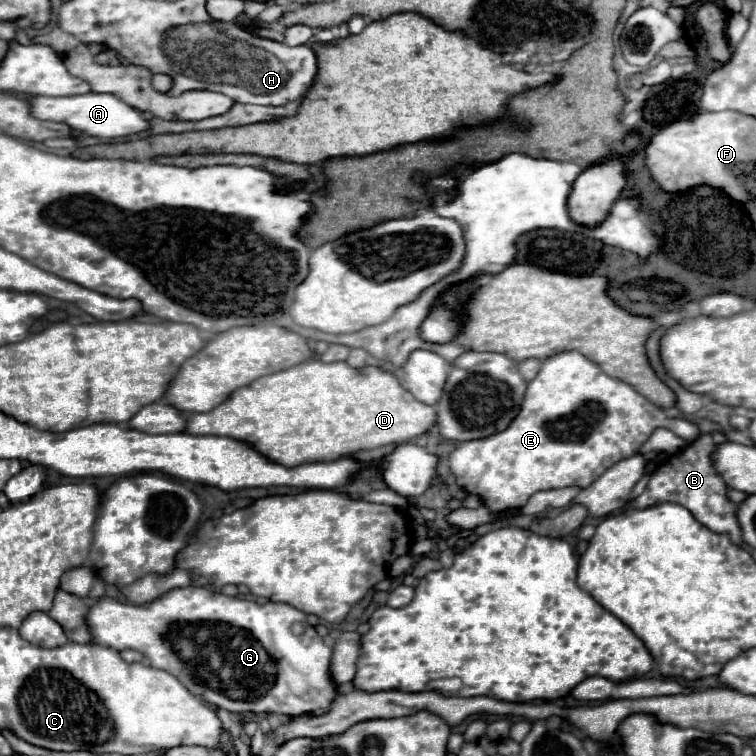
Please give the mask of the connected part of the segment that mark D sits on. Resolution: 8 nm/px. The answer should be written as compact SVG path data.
M310 359L286 371L278 371L256 379L248 387L234 391L230 399L226 399L222 405L218 405L208 413L190 415L190 431L186 433L224 435L250 441L268 459L294 467L308 461L332 461L342 455L352 455L382 445L408 443L414 441L416 437L426 435L434 423L436 423L434 407L416 401L412 393L406 391L390 371L384 371L374 365L354 369L344 361L322 363Z

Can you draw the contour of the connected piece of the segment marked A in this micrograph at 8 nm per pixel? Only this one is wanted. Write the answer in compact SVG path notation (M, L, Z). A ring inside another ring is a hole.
M86 93L76 97L32 97L30 105L34 107L34 115L38 115L38 119L60 123L64 121L76 133L86 133L102 139L120 139L150 129L150 119L140 109L130 107L128 103L110 93Z

